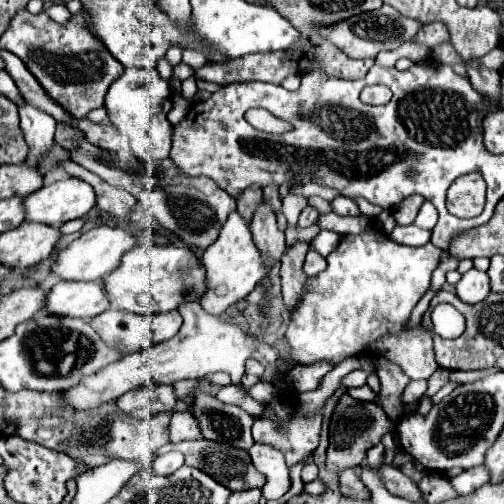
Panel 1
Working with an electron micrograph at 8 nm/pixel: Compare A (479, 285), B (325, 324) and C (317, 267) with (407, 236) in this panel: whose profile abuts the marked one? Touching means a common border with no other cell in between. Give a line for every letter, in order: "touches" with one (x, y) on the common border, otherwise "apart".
A: apart
B: touches (406, 244)
C: apart

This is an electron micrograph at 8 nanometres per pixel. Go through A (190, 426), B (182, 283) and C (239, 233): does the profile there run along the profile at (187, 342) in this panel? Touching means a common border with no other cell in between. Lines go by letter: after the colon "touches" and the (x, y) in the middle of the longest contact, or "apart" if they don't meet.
A: apart
B: touches (186, 302)
C: touches (208, 312)

